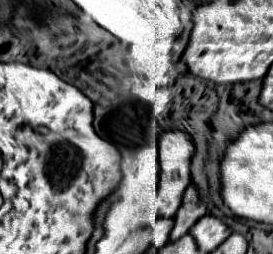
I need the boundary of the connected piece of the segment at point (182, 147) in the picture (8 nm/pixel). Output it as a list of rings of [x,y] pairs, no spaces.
[[[169,130],[169,134],[163,134],[159,140],[159,154],[159,198],[163,202],[159,214],[173,216],[181,204],[181,194],[191,182],[191,160],[195,154],[195,144],[189,134],[181,134],[181,130]]]

